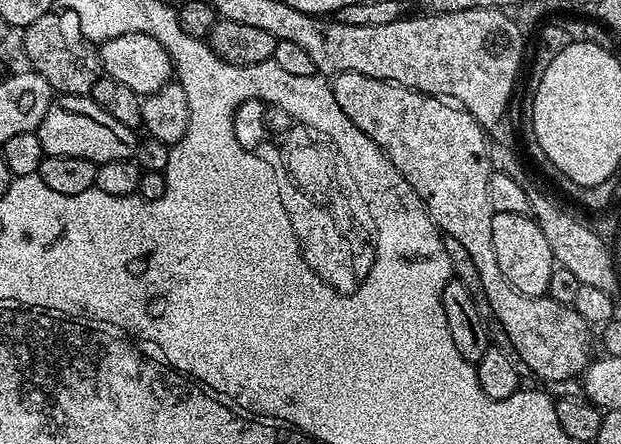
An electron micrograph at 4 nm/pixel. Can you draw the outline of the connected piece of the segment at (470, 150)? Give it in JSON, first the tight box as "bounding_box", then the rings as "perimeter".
{"bounding_box":[330,72,593,382],"perimeter":[[[342,72],[330,77],[333,98],[341,110],[345,110],[345,118],[357,126],[375,145],[397,166],[397,170],[413,186],[413,190],[425,201],[427,212],[435,227],[451,236],[467,251],[475,272],[479,275],[479,284],[487,295],[487,304],[493,315],[499,319],[507,340],[512,344],[514,355],[524,369],[527,368],[544,382],[552,380],[570,380],[578,377],[593,359],[591,353],[592,329],[575,312],[569,304],[555,302],[546,296],[526,296],[521,294],[501,274],[501,266],[497,266],[497,258],[493,254],[493,213],[489,206],[489,178],[493,171],[491,159],[487,153],[489,147],[488,133],[483,125],[469,114],[467,109],[456,106],[446,99],[430,96],[389,80],[369,78],[356,72]]]}

